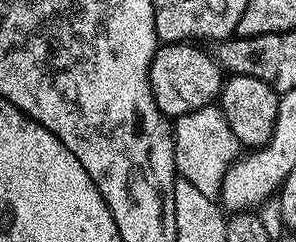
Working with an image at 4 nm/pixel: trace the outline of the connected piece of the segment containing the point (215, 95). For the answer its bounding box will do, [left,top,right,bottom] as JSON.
[150,42,223,116]

